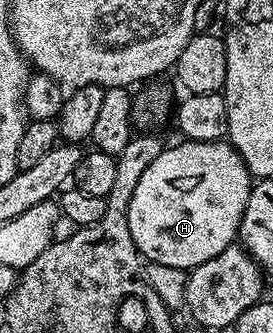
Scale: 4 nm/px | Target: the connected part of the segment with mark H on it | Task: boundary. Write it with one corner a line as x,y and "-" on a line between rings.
179,140
179,145
163,148
160,155
144,170
136,191
132,191
132,203
128,203
126,218
128,231
136,243
139,254
147,262
155,261
168,267
195,269
200,263
208,263
220,251
235,244
238,228
248,203
252,178
244,159
234,150
229,140
187,141

